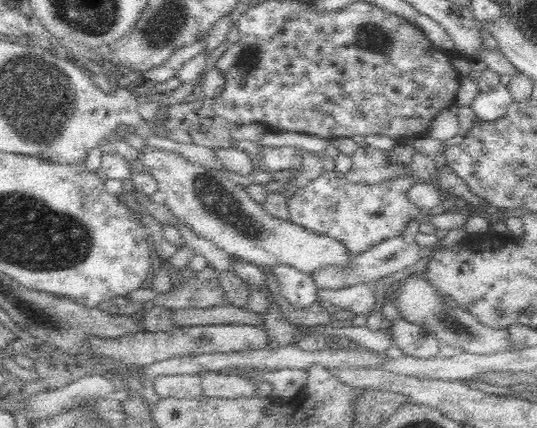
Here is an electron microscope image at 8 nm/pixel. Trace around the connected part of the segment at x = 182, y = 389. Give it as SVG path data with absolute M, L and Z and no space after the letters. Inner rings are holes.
M198 374L158 375L151 379L157 398L195 399L203 397Z

